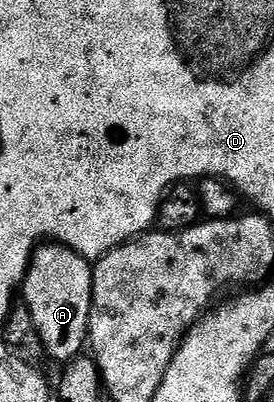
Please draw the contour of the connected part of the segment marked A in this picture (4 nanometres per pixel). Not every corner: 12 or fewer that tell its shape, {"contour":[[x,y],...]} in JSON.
{"contour":[[42,243],[23,304],[46,354],[82,356],[93,298],[90,258]]}

